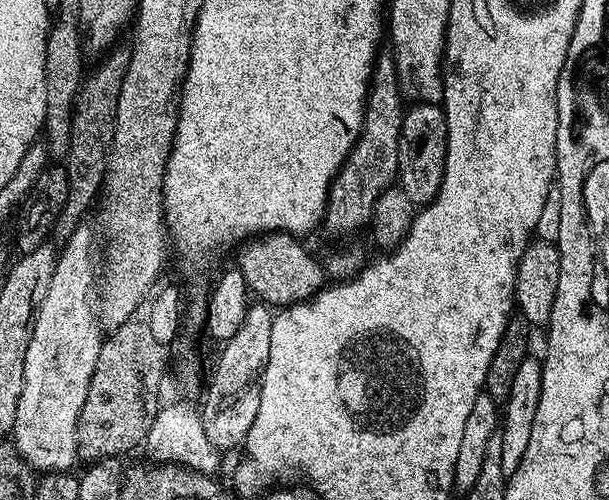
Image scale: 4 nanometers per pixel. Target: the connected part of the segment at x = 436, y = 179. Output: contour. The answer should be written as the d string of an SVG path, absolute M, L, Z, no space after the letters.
M435 102L410 105L401 119L396 185L412 200L414 207L429 205L443 184L447 156L447 124L444 109Z

